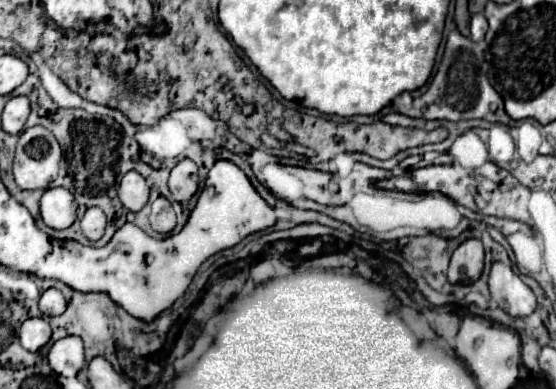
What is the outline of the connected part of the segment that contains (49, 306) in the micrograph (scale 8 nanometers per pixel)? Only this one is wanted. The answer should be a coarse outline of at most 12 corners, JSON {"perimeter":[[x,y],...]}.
{"perimeter":[[50,288],[40,296],[46,316],[60,316],[66,300],[60,290]]}

